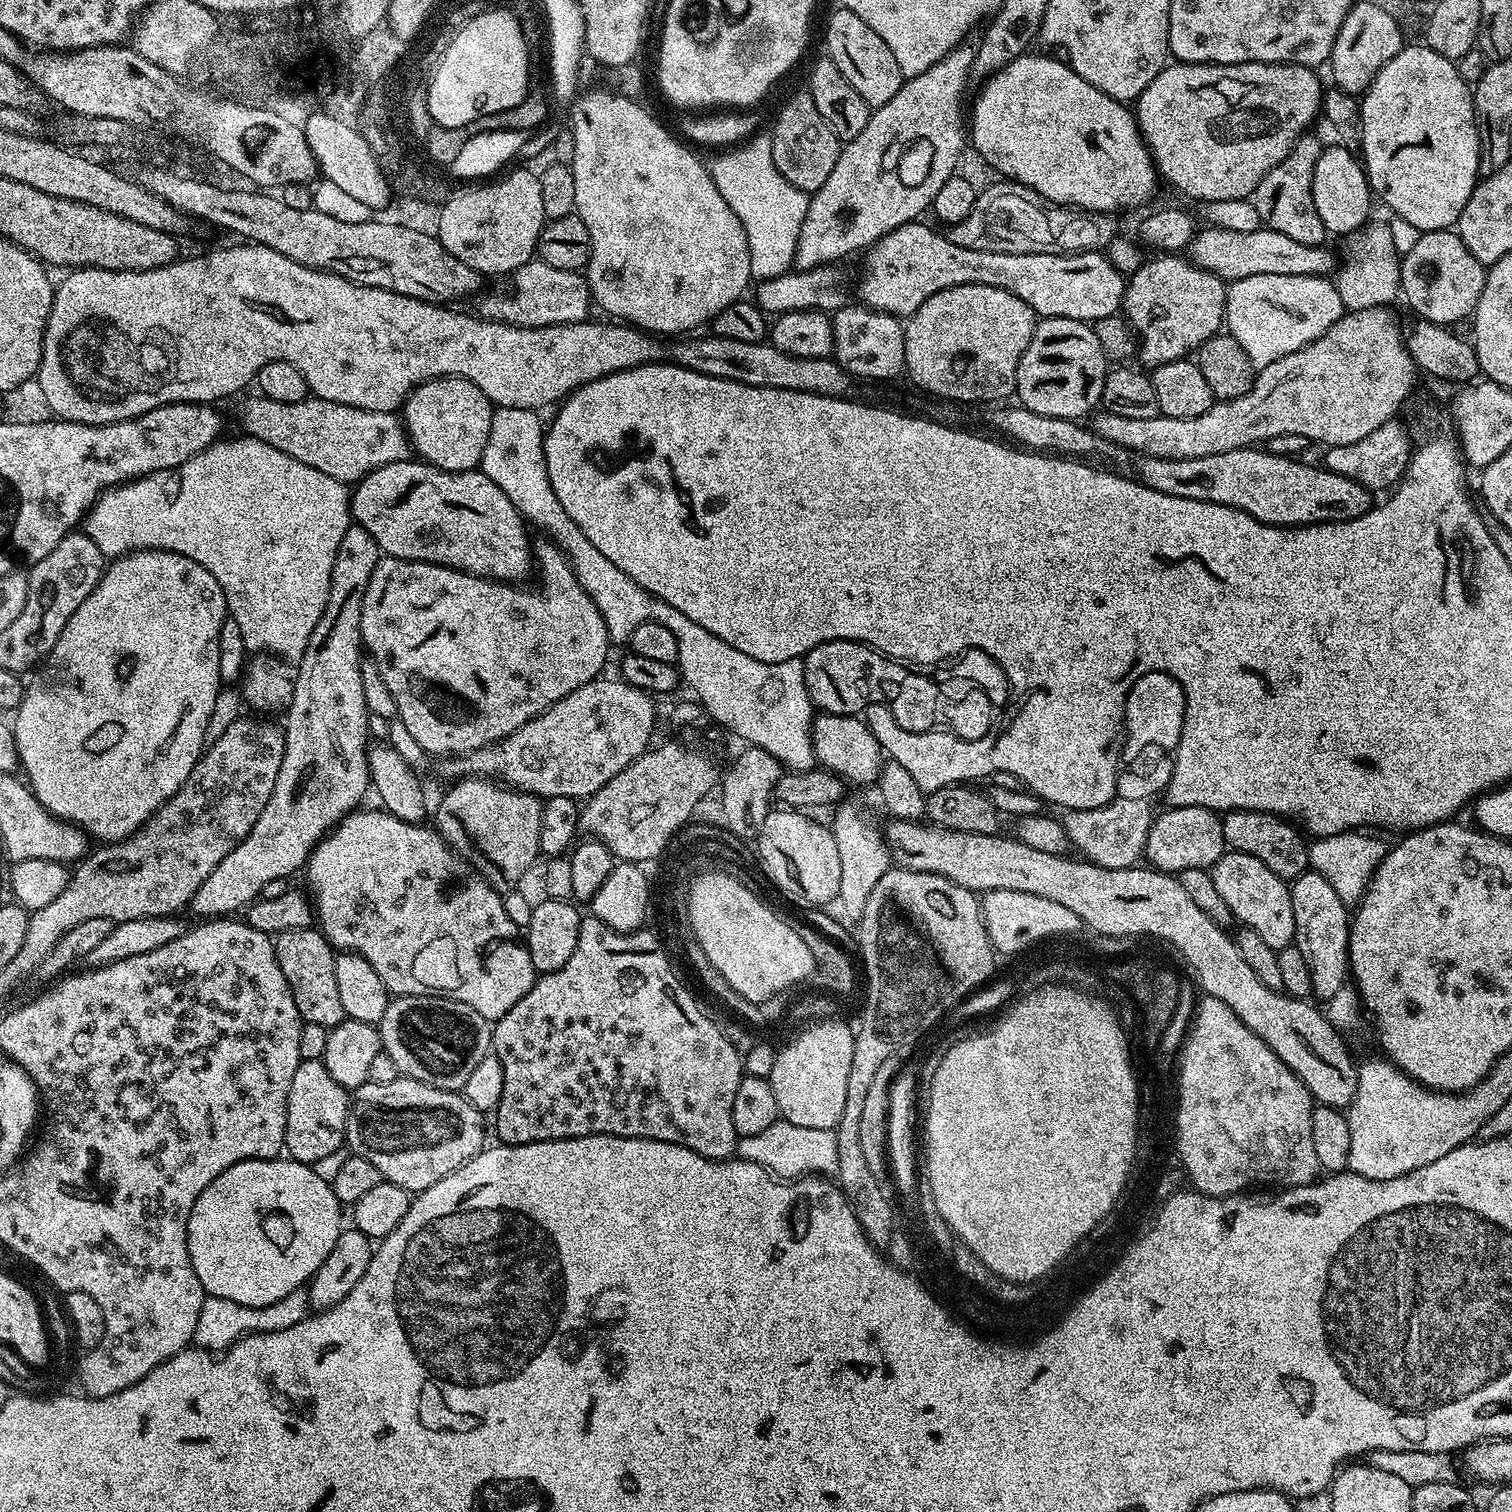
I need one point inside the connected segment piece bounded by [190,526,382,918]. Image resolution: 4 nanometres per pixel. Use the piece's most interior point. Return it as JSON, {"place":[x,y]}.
{"place":[324,777]}

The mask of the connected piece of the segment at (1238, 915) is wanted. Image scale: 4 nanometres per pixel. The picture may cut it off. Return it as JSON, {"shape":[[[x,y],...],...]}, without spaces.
{"shape":[[[1225,851],[1222,859],[1210,869],[1214,878],[1214,886],[1218,894],[1222,894],[1222,902],[1231,910],[1233,917],[1245,928],[1254,930],[1266,942],[1266,946],[1274,949],[1287,948],[1295,941],[1294,906],[1292,905],[1292,889],[1270,866],[1262,866],[1258,858],[1245,852]]]}

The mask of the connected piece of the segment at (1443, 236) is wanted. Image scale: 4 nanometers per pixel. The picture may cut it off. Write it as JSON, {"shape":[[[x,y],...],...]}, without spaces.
{"shape":[[[1443,228],[1437,232],[1421,232],[1415,238],[1417,240],[1409,246],[1408,253],[1406,253],[1406,251],[1403,253],[1402,259],[1400,261],[1399,291],[1402,293],[1402,300],[1404,298],[1405,302],[1417,312],[1415,315],[1422,320],[1429,320],[1435,324],[1442,324],[1445,326],[1456,326],[1456,323],[1458,323],[1459,320],[1466,319],[1465,321],[1467,321],[1469,317],[1475,313],[1476,307],[1478,306],[1478,298],[1482,298],[1482,286],[1484,285],[1484,277],[1486,275],[1485,265],[1480,264],[1478,262],[1478,258],[1474,258],[1474,254],[1470,254],[1470,250],[1466,250],[1466,242],[1462,242],[1460,233],[1455,230]]]}

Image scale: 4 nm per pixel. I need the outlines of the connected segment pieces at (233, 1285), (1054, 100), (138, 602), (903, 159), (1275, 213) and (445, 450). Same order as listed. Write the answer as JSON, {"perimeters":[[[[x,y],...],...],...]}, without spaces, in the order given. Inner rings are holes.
{"perimeters":[[[[277,1158],[275,1160],[243,1160],[230,1170],[222,1170],[202,1194],[198,1194],[198,1202],[194,1202],[194,1210],[190,1210],[190,1218],[186,1222],[186,1246],[190,1254],[190,1262],[194,1266],[194,1274],[198,1274],[198,1282],[202,1282],[205,1293],[218,1298],[230,1298],[230,1302],[238,1302],[247,1308],[265,1308],[290,1294],[295,1288],[304,1288],[311,1281],[312,1276],[326,1262],[326,1254],[334,1250],[334,1242],[338,1242],[338,1234],[342,1230],[340,1224],[342,1205],[334,1194],[329,1181],[318,1178],[310,1164],[300,1164],[291,1158]]],[[[1025,54],[1014,58],[1005,68],[1000,68],[992,77],[989,77],[983,84],[984,89],[976,98],[976,102],[970,106],[970,144],[976,147],[976,152],[996,172],[1001,172],[1003,179],[1008,182],[1025,184],[1030,190],[1034,190],[1050,204],[1059,204],[1085,212],[1107,211],[1119,213],[1119,208],[1136,208],[1144,204],[1156,192],[1156,180],[1158,173],[1156,163],[1152,161],[1152,152],[1144,141],[1144,135],[1140,127],[1136,125],[1136,118],[1133,109],[1127,103],[1110,98],[1110,94],[1102,94],[1086,78],[1076,73],[1075,67],[1063,59],[1055,60],[1052,56],[1032,56]]],[[[141,548],[129,552],[127,556],[115,557],[105,567],[104,577],[100,579],[98,586],[94,586],[86,602],[82,602],[82,606],[78,606],[78,610],[70,614],[70,622],[62,626],[58,642],[54,642],[52,651],[35,673],[36,681],[25,687],[21,704],[14,712],[16,724],[14,723],[12,733],[16,739],[20,768],[38,802],[51,816],[59,816],[69,824],[76,825],[93,841],[100,840],[96,842],[125,840],[127,836],[135,834],[179,790],[186,778],[190,778],[190,770],[194,770],[206,747],[204,735],[206,722],[210,722],[210,710],[214,710],[222,695],[218,642],[219,632],[227,616],[228,603],[214,574],[182,554],[164,552],[161,548]]],[[[961,42],[950,54],[946,54],[930,70],[922,74],[909,76],[904,84],[880,108],[871,109],[862,134],[847,141],[840,149],[838,162],[834,162],[834,171],[830,178],[822,182],[817,192],[811,193],[806,222],[802,222],[802,234],[798,234],[795,267],[808,271],[823,264],[843,261],[843,256],[851,252],[867,250],[877,244],[890,230],[903,224],[921,219],[923,212],[931,209],[938,190],[951,176],[957,175],[960,164],[960,151],[966,148],[966,112],[960,107],[964,104],[964,87],[968,76],[973,75],[972,63],[976,57],[976,44]]],[[[1305,134],[1296,140],[1295,146],[1258,182],[1254,193],[1256,212],[1260,215],[1259,223],[1270,230],[1278,230],[1278,234],[1286,234],[1286,238],[1294,238],[1294,242],[1302,242],[1305,246],[1324,244],[1326,233],[1322,226],[1322,218],[1318,218],[1318,210],[1314,210],[1314,194],[1312,179],[1314,166],[1318,166],[1318,158],[1322,151],[1322,143],[1313,134]]],[[[442,376],[427,380],[408,395],[402,419],[411,447],[423,463],[447,472],[471,472],[480,468],[493,409],[486,394],[474,382],[460,376]]]]}

